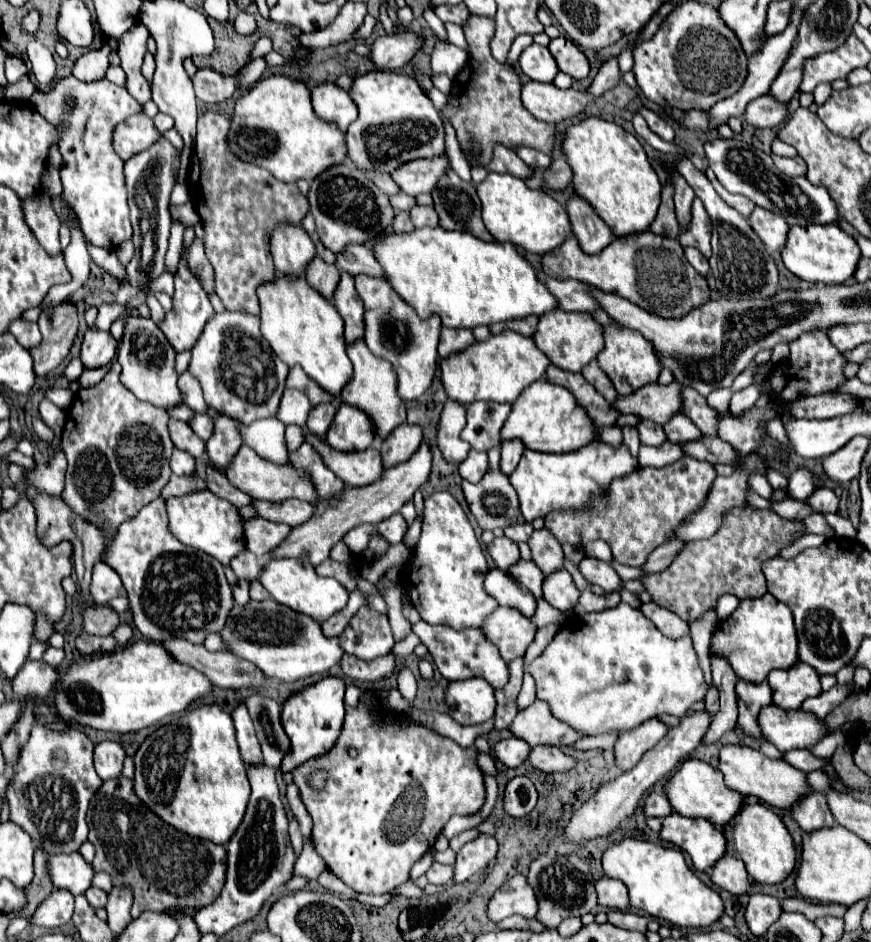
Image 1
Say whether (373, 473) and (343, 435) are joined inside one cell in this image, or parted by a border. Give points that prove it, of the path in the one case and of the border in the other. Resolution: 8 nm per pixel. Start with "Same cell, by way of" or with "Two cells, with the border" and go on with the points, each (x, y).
Two cells, with the border (323, 437), (330, 448), (340, 452), (366, 450), (366, 448), (371, 448), (371, 445), (376, 443)

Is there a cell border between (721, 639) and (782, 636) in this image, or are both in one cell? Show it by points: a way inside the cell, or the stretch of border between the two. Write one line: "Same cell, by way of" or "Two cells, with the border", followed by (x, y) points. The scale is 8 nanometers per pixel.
Same cell, by way of (778, 627)

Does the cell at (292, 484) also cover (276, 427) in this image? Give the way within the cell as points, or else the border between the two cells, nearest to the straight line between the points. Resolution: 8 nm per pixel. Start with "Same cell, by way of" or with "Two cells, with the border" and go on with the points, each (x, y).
Two cells, with the border (243, 443), (246, 443), (248, 446), (251, 446), (262, 458), (268, 459), (270, 460), (270, 462), (279, 464), (280, 466), (287, 466), (289, 463)

